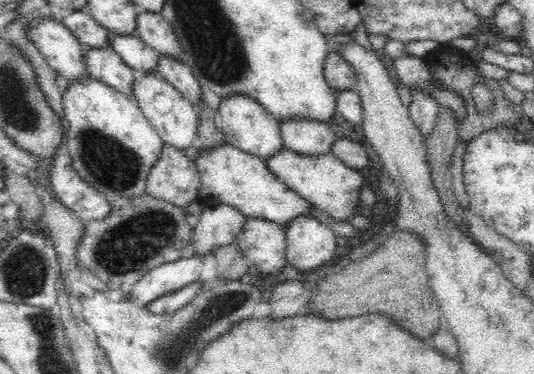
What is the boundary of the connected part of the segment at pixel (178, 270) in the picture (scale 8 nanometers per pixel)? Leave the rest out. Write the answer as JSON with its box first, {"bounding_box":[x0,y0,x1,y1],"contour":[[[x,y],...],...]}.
{"bounding_box":[129,254,204,304],"contour":[[[191,254],[153,268],[132,287],[129,300],[148,304],[159,296],[200,281],[204,260],[204,255]]]}

